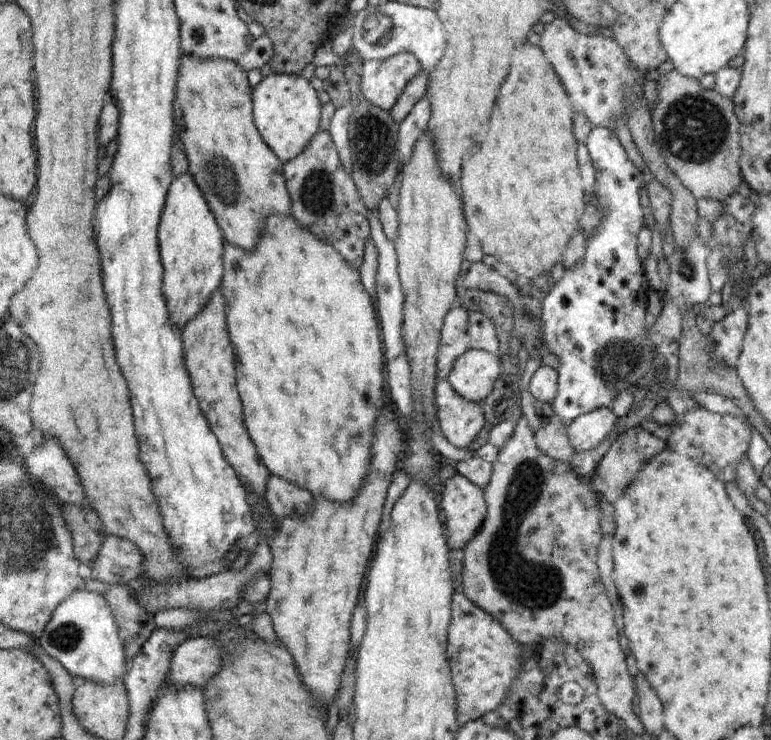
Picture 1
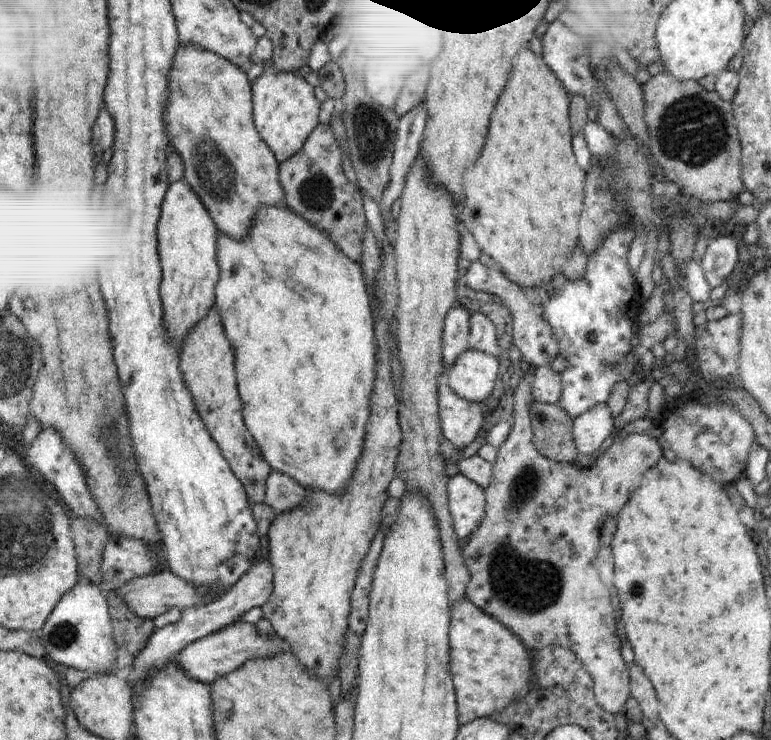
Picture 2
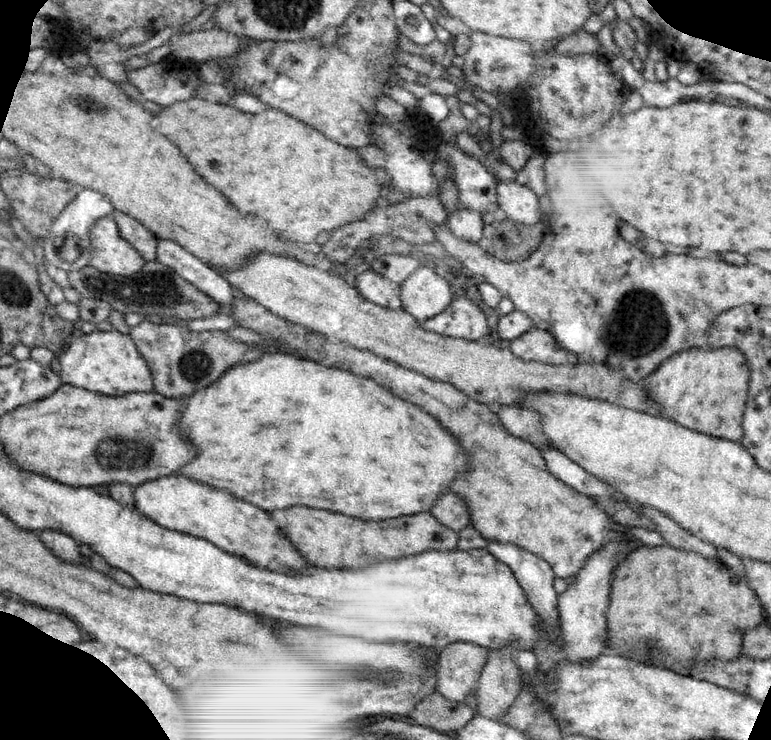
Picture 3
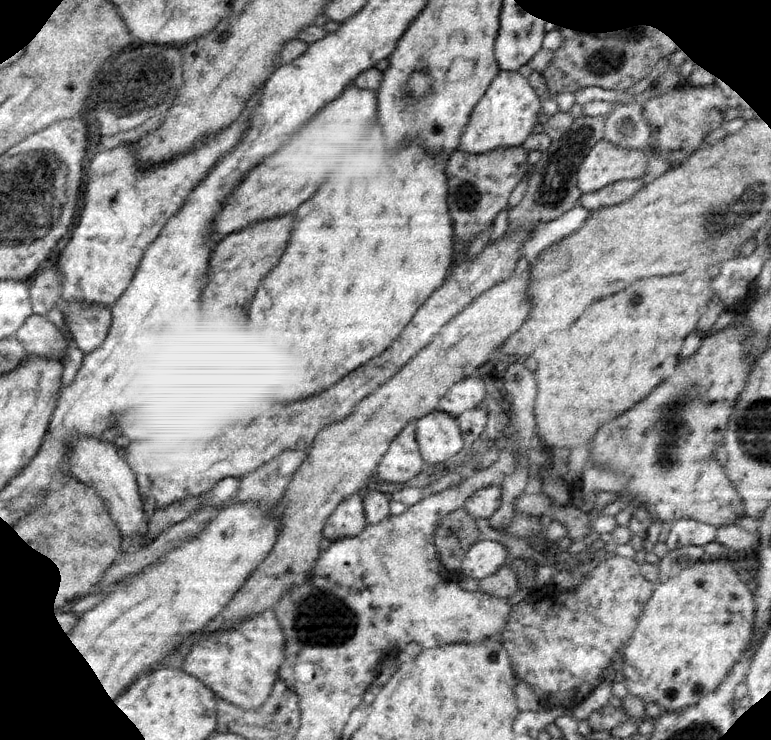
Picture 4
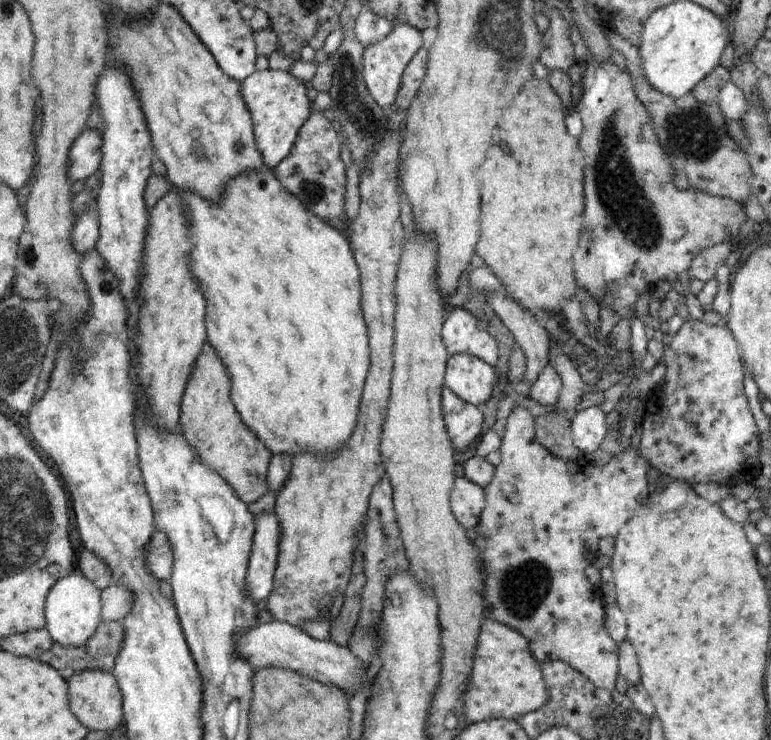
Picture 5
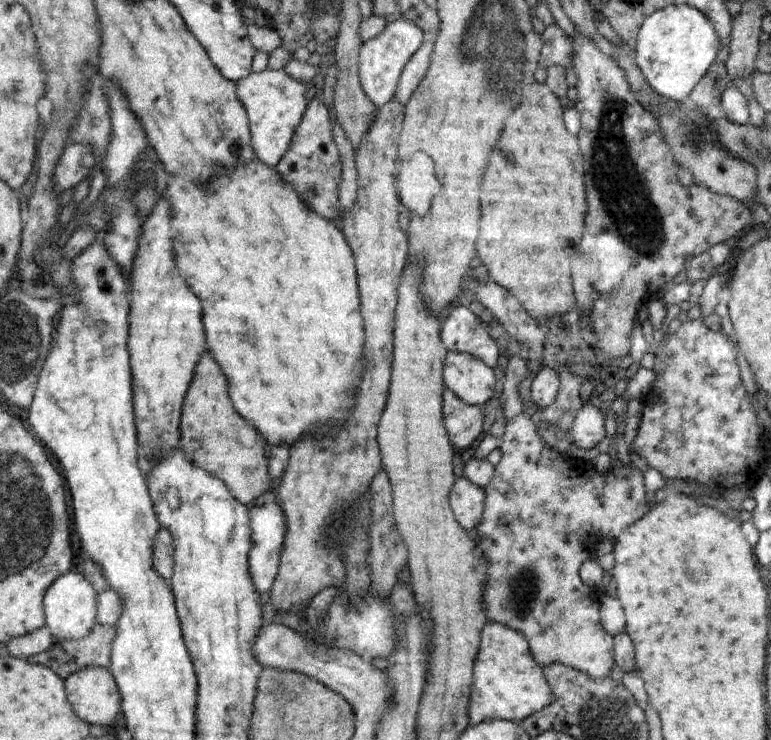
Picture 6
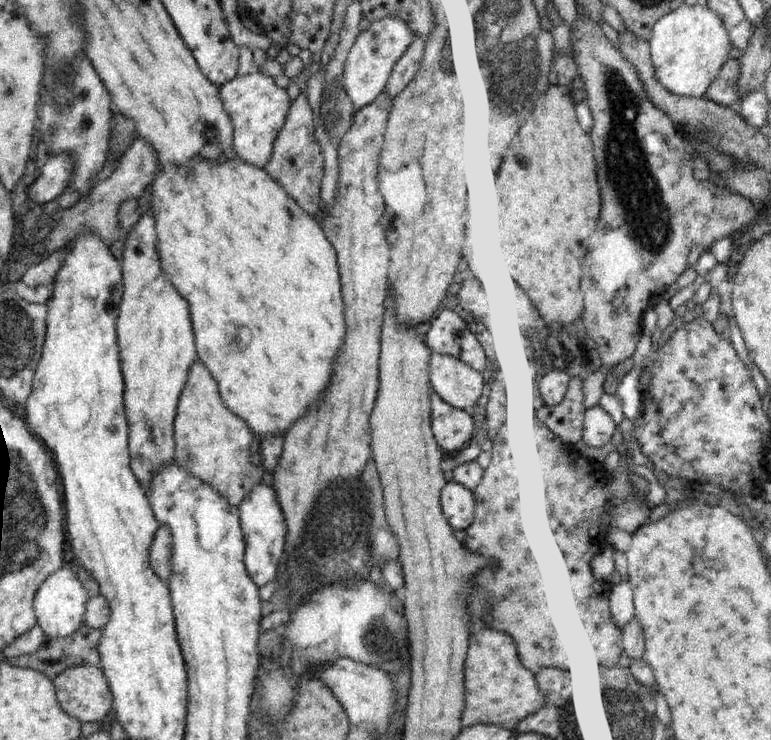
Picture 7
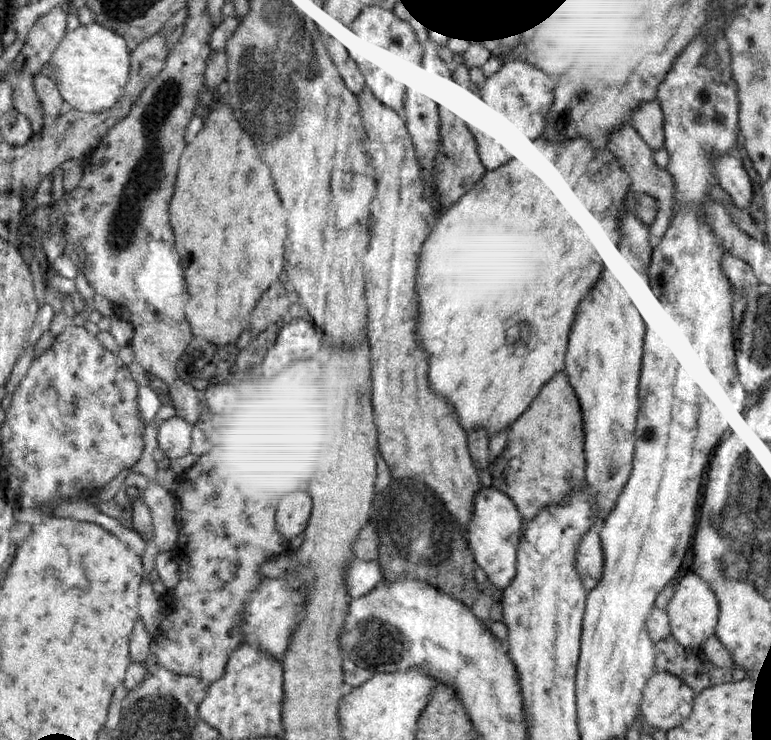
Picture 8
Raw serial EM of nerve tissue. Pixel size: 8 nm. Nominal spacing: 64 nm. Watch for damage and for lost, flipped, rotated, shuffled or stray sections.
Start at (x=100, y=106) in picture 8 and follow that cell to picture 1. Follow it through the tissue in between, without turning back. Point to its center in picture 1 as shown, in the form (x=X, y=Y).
(x=706, y=28)

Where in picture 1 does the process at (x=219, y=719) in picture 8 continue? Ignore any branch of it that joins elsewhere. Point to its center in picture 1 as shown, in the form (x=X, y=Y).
(x=484, y=660)

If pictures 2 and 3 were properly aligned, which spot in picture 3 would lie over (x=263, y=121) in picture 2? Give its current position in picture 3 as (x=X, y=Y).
(x=108, y=386)

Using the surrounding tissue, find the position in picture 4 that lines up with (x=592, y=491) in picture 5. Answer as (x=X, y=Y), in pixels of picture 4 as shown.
(x=439, y=603)

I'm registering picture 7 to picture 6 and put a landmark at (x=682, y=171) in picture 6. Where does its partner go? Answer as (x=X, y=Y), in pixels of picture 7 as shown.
(x=694, y=169)

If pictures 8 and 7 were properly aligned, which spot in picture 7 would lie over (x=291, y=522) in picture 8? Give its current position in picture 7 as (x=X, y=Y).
(x=459, y=515)

